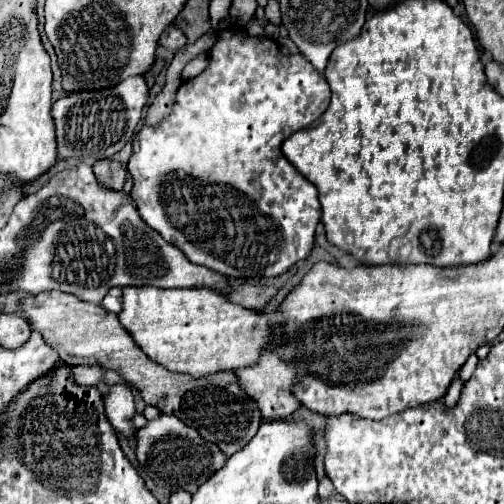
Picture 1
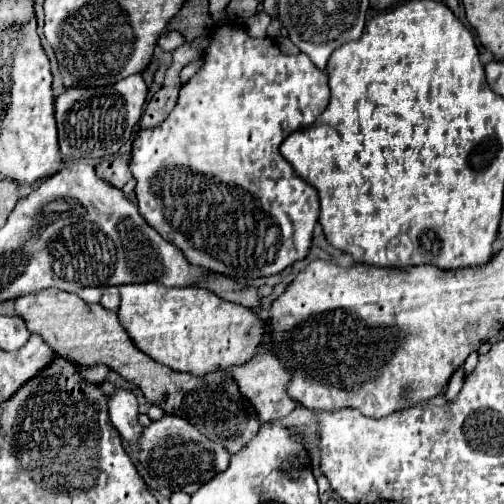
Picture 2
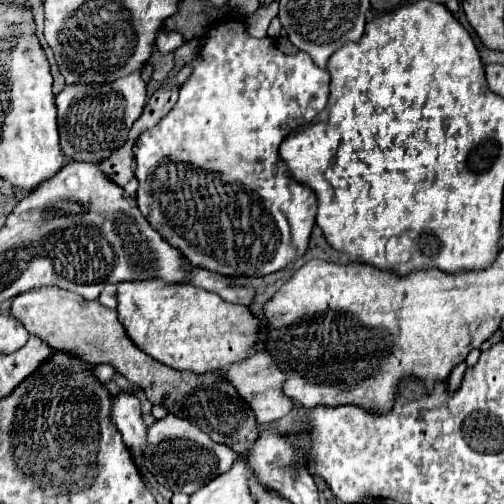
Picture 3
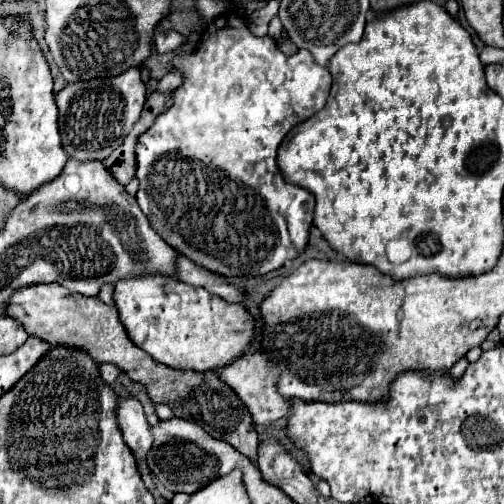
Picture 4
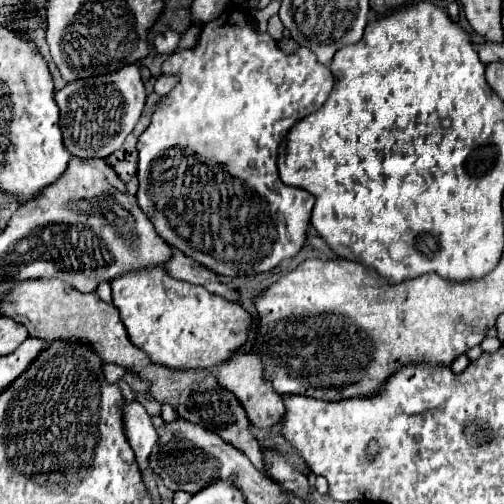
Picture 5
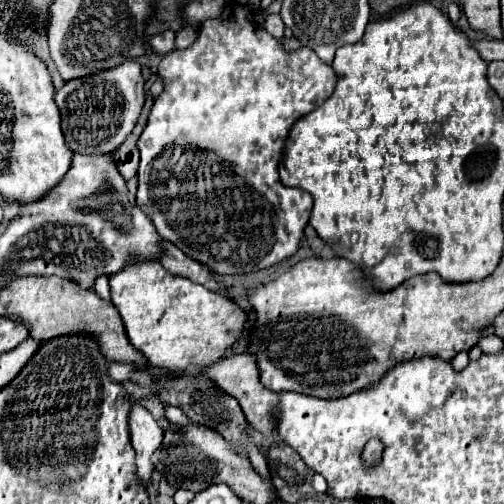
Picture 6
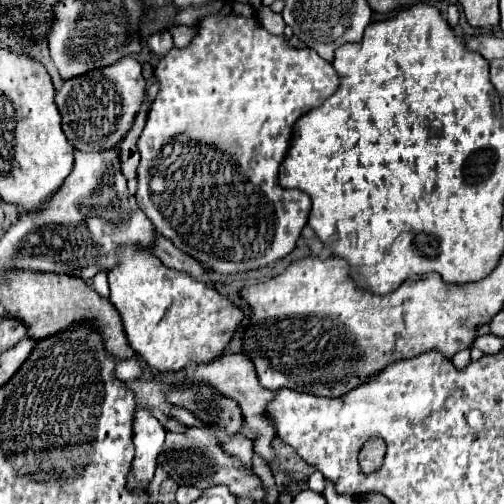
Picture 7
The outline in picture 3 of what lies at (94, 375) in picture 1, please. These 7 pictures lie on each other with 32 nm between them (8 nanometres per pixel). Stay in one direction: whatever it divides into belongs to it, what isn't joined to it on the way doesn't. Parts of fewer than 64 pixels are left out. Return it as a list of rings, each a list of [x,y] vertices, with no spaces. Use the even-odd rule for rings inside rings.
[[[98,364],[98,366],[94,368],[94,374],[96,374],[98,380],[110,382],[110,380],[116,376],[116,368],[110,368],[110,364]]]

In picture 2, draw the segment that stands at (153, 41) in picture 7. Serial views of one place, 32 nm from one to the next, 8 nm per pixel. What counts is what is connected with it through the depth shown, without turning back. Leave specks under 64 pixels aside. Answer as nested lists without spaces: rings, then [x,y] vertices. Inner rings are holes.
[[[166,30],[160,34],[158,38],[158,46],[164,50],[164,52],[174,52],[176,48],[180,48],[184,44],[184,36],[176,30]]]

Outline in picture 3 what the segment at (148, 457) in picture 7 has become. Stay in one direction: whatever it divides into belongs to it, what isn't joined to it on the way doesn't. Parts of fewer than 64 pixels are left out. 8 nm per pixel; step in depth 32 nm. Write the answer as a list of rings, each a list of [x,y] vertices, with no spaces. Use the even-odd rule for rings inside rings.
[[[128,392],[118,394],[112,406],[112,420],[116,422],[124,444],[142,456],[144,448],[148,446],[148,426],[144,424],[138,398]]]

